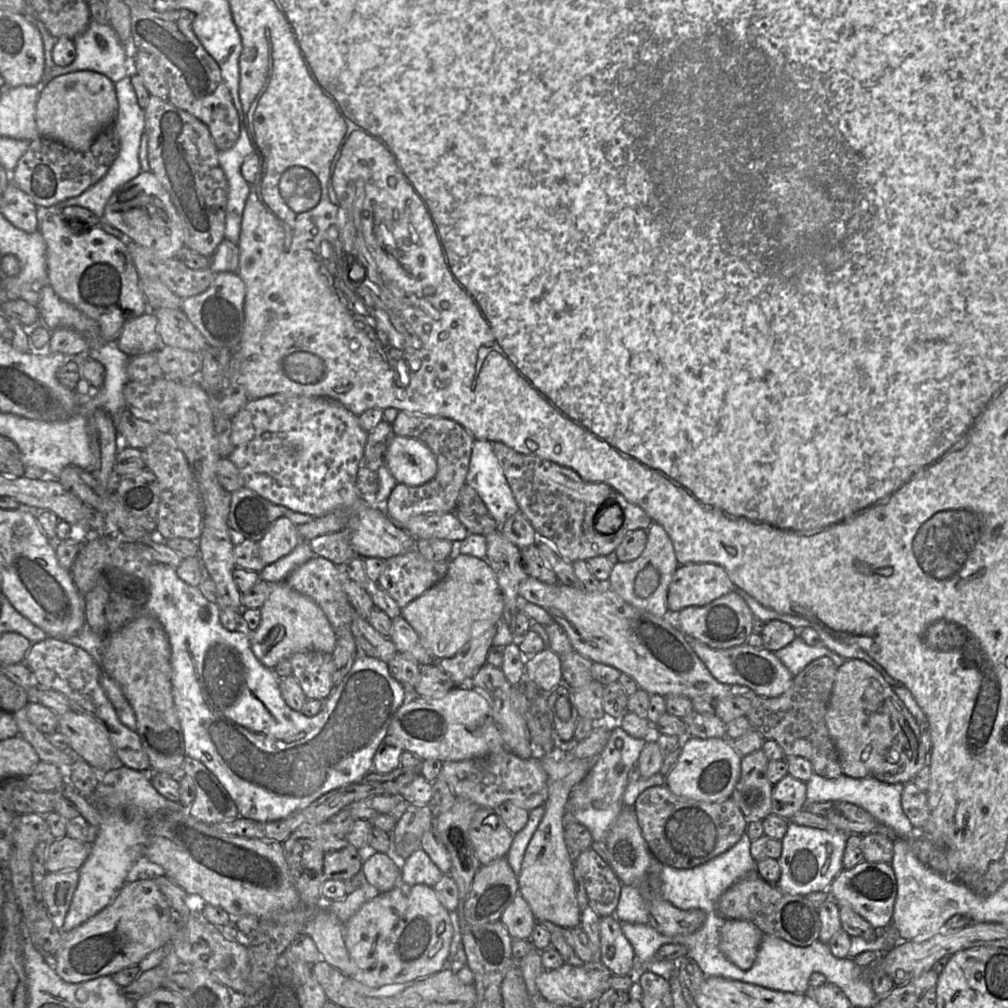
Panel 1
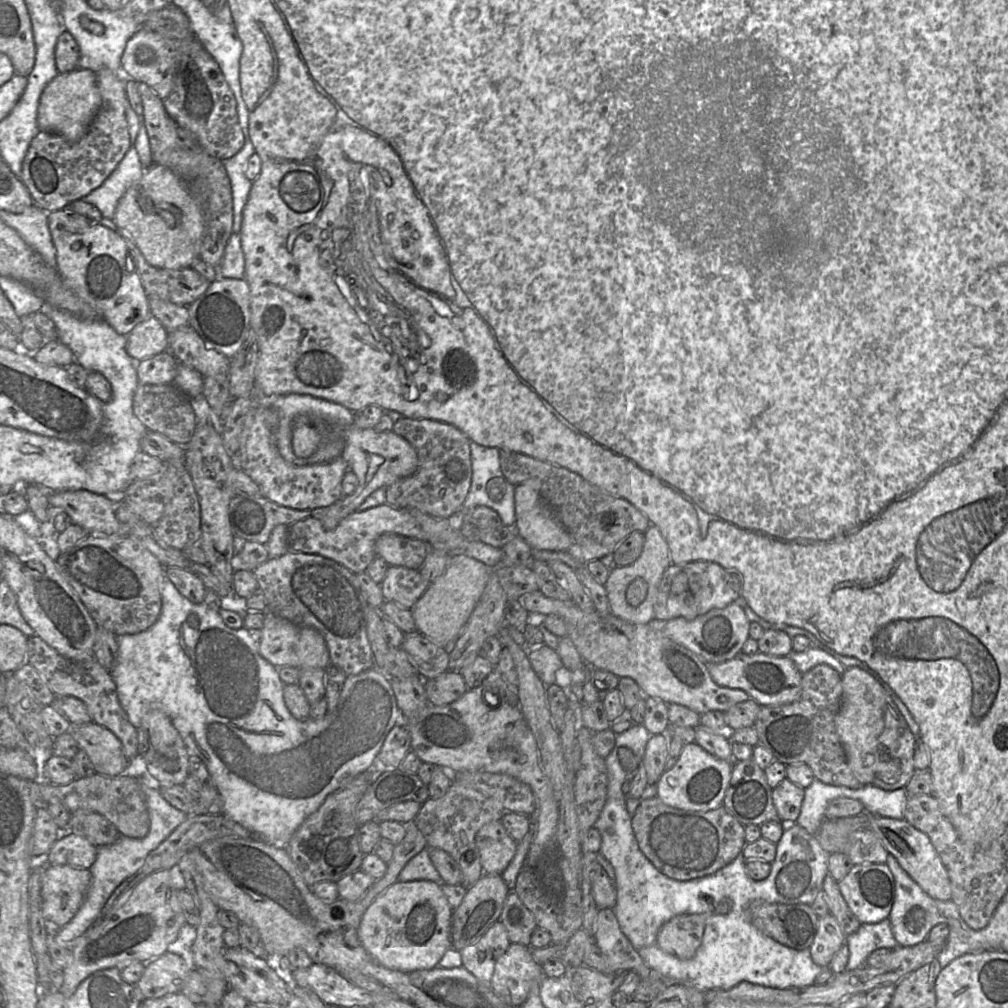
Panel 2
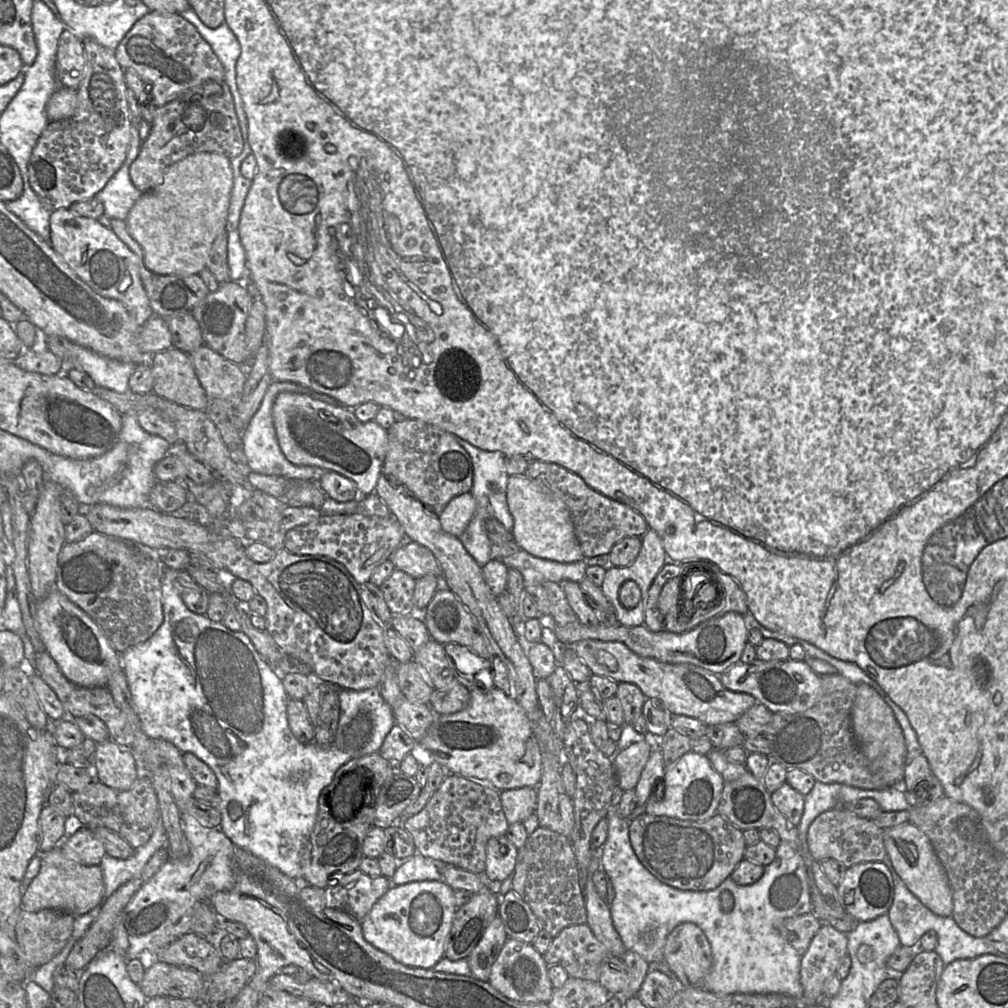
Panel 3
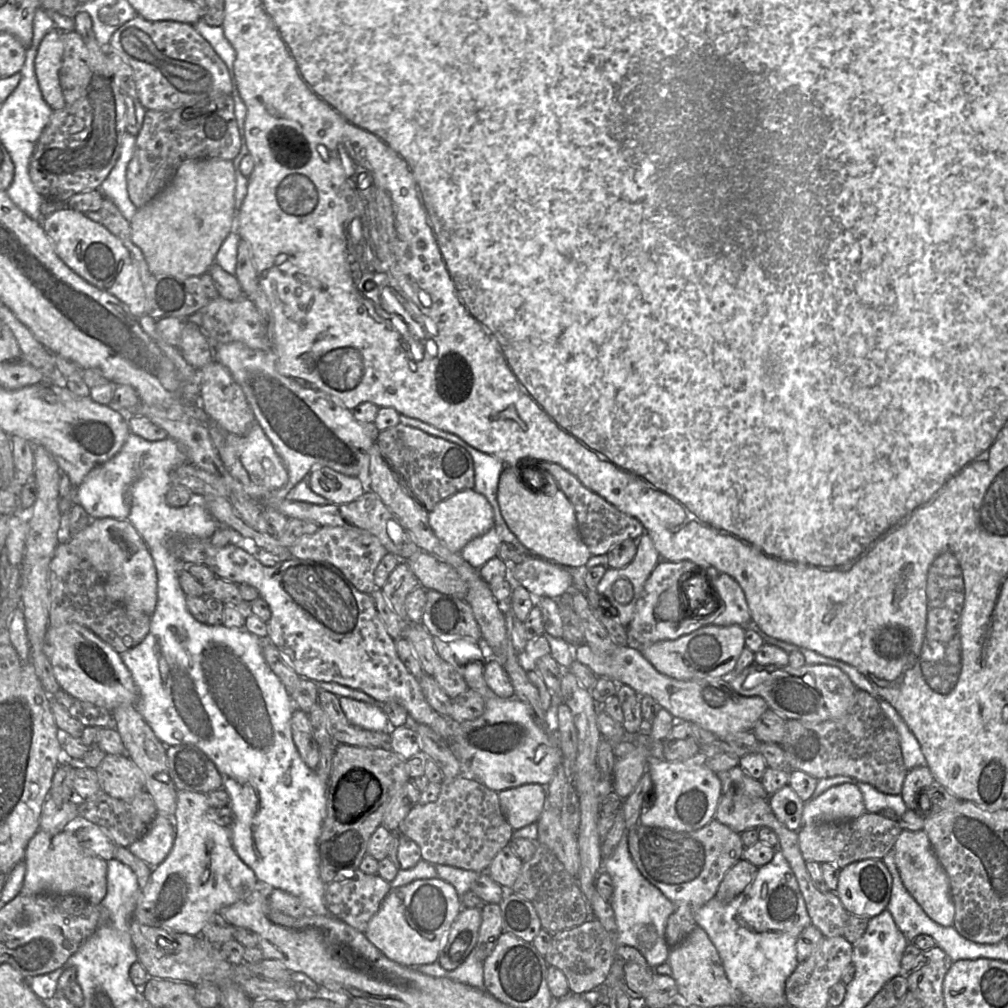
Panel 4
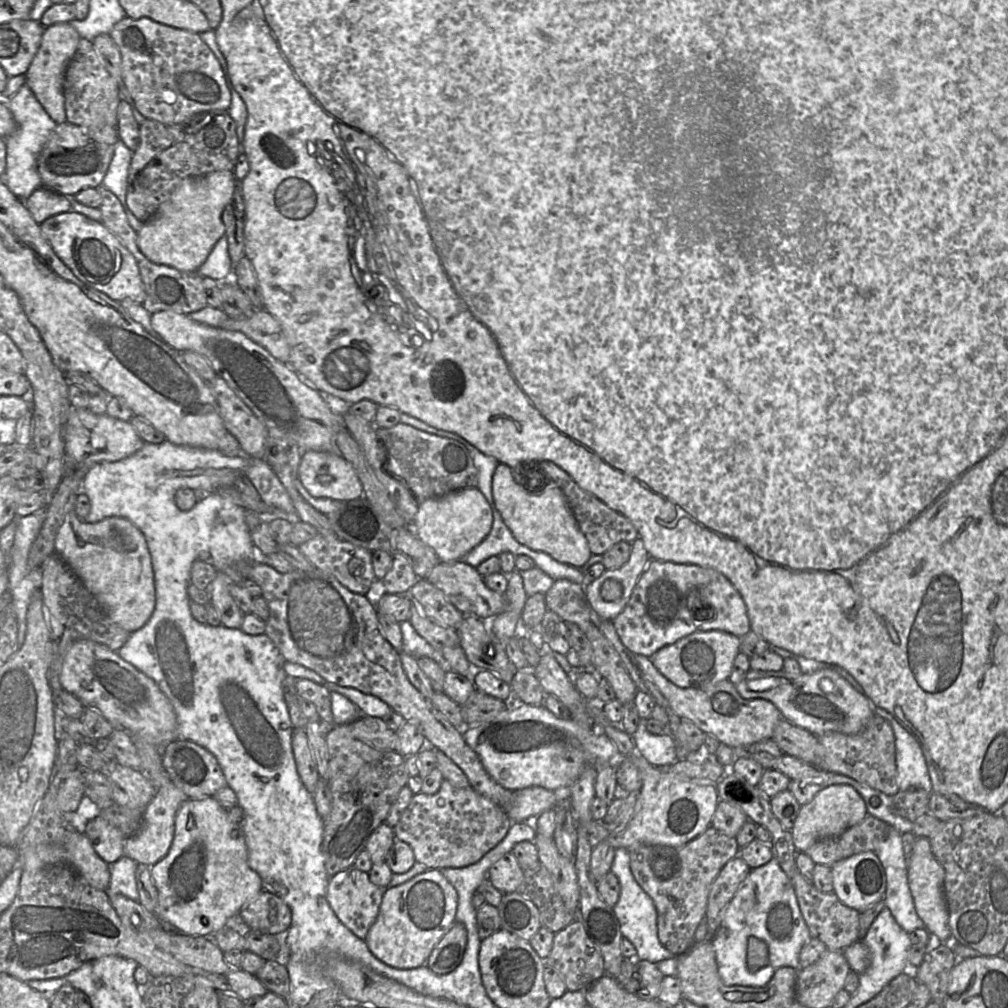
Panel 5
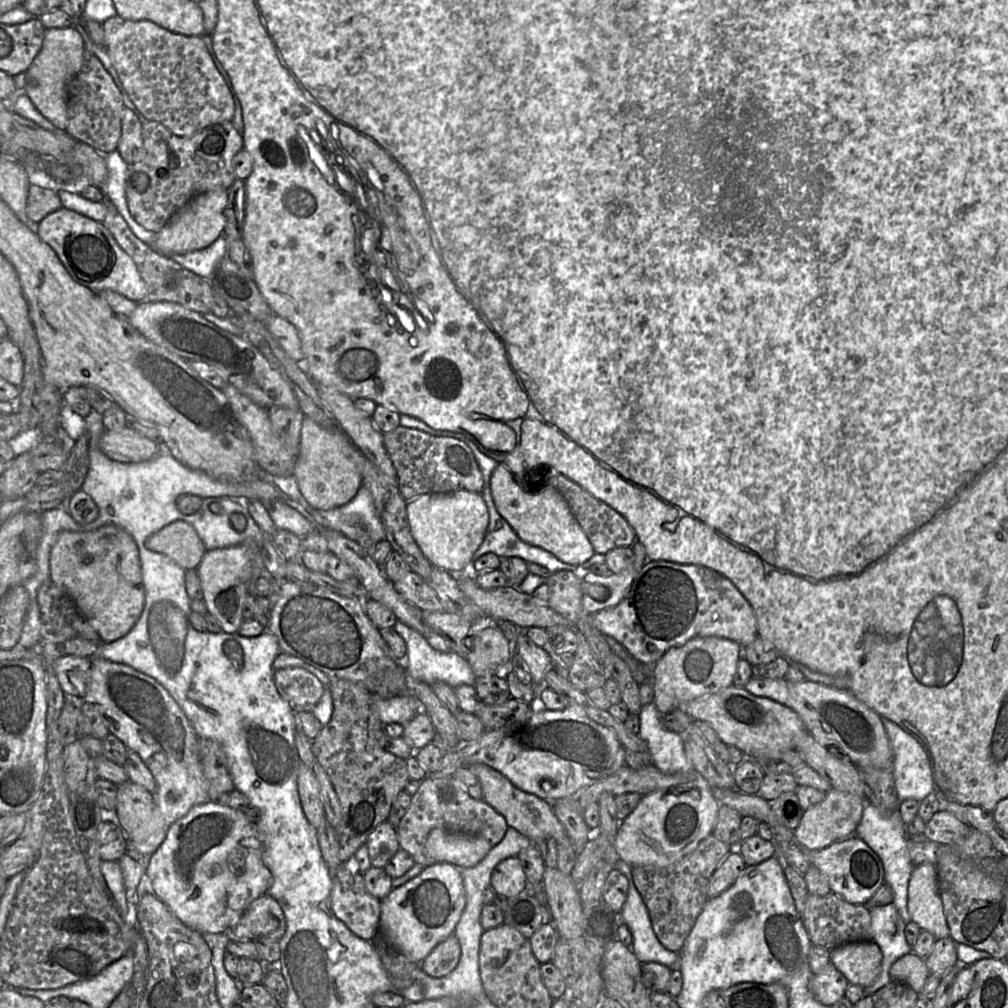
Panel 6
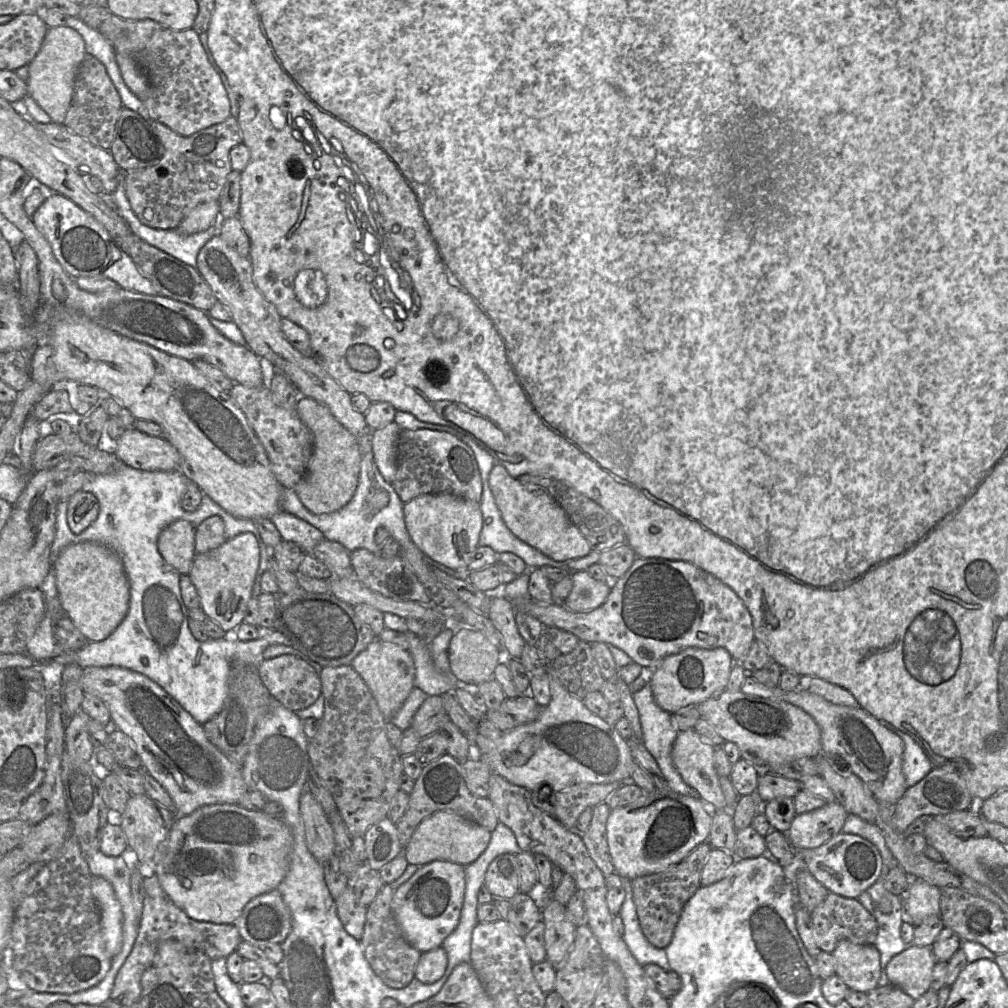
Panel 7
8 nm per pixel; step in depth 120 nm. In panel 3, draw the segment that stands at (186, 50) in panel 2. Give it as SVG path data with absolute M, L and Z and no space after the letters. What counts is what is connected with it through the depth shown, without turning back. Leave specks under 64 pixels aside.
M207 80L155 109L149 135L129 167L129 176L135 188L145 193L161 182L167 168L188 155L211 152L233 159L242 150L243 139L230 89L224 80Z

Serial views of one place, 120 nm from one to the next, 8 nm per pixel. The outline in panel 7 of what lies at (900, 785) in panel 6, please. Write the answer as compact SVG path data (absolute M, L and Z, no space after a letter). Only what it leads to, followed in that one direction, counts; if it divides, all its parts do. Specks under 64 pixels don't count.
M885 720L880 724L896 734L903 741L902 771L907 788L919 782L934 767L923 748L908 734Z

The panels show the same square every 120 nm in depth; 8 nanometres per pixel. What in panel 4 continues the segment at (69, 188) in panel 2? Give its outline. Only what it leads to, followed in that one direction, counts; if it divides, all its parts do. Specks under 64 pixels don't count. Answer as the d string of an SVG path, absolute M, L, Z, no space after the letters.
M88 13L74 16L75 31L85 42L89 54L91 79L84 93L73 104L52 112L32 155L29 174L45 199L66 203L72 196L96 190L115 166L125 128L123 92L109 68L105 49L96 40Z

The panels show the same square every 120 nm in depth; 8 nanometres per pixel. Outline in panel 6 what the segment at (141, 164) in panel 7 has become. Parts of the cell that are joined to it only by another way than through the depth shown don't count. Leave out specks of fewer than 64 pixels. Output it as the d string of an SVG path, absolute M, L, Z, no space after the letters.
M125 106L122 110L121 136L116 150L128 165L140 162L146 156L142 137L142 123Z

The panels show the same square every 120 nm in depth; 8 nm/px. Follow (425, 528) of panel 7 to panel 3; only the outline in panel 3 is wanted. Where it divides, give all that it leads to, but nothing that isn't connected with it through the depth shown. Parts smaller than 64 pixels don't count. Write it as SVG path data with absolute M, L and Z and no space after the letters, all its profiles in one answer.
M470 492L453 498L438 516L442 529L459 537L473 518L476 500Z

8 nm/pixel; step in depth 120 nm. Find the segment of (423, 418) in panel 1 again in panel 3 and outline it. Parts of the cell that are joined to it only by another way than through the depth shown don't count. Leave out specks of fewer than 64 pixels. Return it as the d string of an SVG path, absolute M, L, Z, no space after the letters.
M405 419L387 429L387 435L388 450L381 471L393 482L405 486L437 516L453 498L470 492L472 460L452 434L420 420Z

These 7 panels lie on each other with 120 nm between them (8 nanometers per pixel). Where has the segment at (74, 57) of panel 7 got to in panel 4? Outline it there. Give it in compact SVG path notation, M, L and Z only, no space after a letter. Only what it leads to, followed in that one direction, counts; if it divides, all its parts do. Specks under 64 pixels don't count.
M56 27L42 39L35 57L35 74L43 99L55 110L66 105L60 86L60 68L64 54L63 32Z

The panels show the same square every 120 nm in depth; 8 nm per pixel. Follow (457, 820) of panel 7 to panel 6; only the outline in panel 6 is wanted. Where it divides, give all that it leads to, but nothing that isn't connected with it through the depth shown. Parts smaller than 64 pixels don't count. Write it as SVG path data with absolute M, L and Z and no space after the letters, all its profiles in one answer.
M441 828L433 829L427 838L425 848L435 863L444 862L459 869L479 863L493 846L484 838L452 833Z

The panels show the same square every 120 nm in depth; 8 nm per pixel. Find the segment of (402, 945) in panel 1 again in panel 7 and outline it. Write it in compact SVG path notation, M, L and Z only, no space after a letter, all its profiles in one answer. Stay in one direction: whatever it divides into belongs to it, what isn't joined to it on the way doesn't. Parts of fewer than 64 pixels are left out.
M436 860L423 865L396 891L392 899L395 920L406 940L421 953L440 947L457 927L466 889L465 866Z

